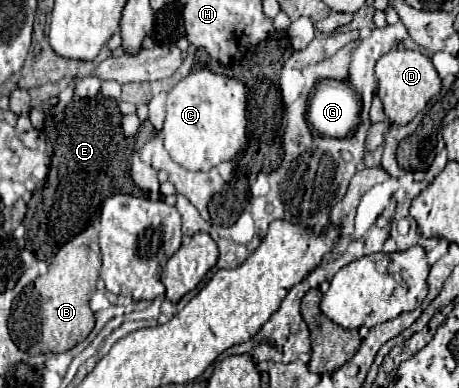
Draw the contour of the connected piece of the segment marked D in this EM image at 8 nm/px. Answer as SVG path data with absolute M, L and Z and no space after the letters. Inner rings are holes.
M393 49L391 53L385 53L375 65L375 77L377 77L377 95L383 101L385 115L399 125L409 123L419 111L425 109L427 101L441 91L441 79L431 59L411 49Z

